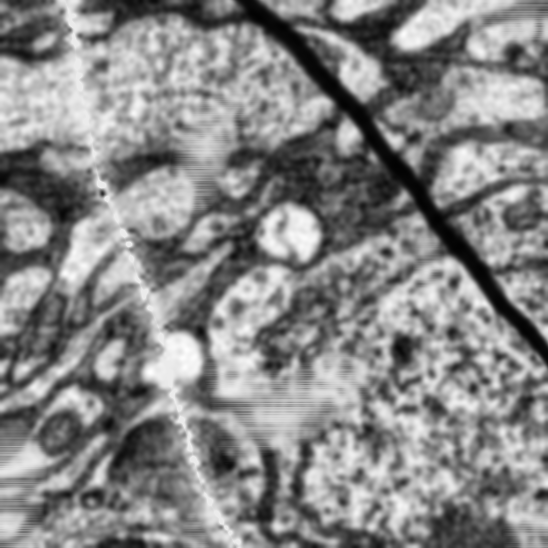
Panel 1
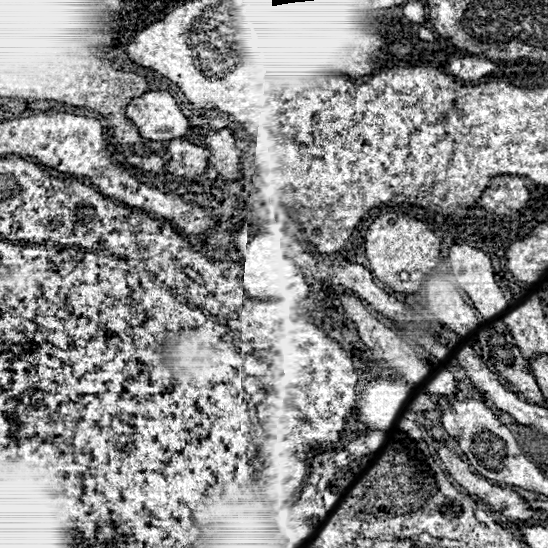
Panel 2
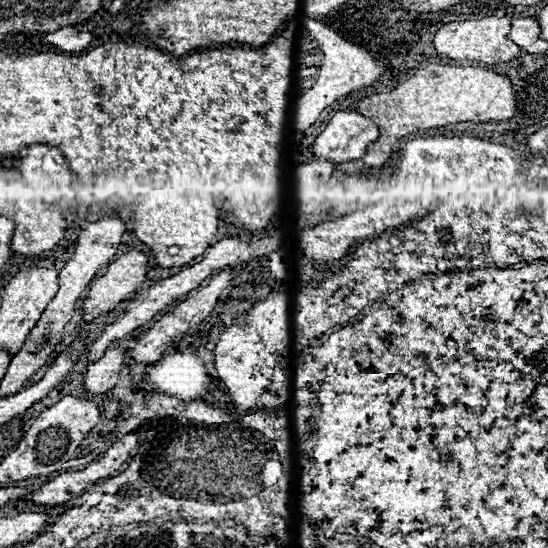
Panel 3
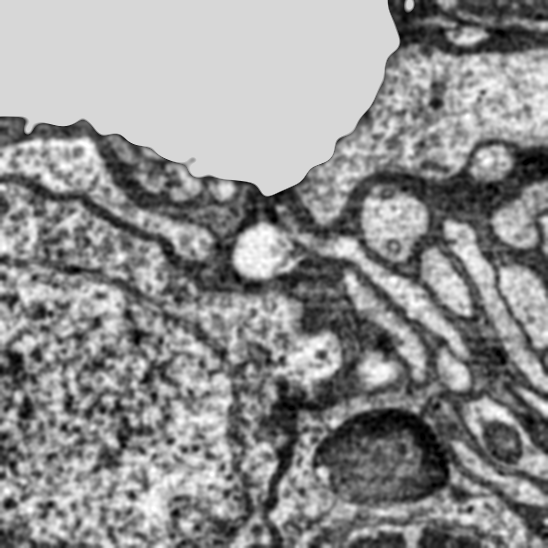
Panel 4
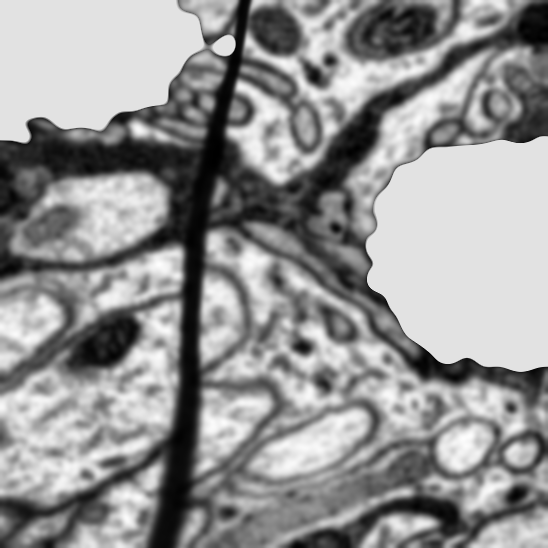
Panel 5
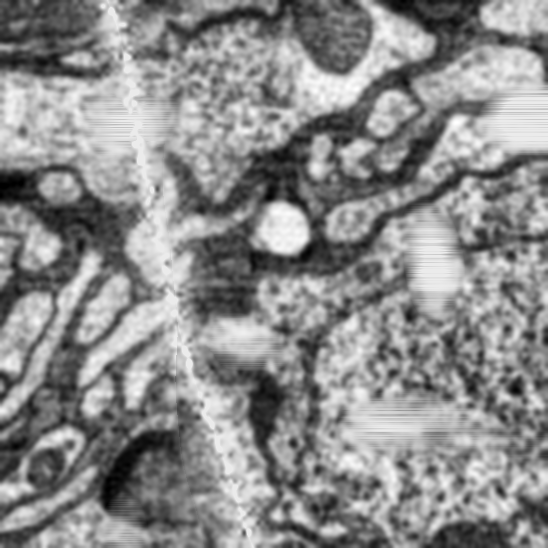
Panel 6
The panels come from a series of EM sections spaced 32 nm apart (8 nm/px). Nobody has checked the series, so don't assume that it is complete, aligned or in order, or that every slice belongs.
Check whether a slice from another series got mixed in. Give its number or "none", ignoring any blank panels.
5

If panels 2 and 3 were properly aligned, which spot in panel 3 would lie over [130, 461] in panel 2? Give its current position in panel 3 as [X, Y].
[437, 469]

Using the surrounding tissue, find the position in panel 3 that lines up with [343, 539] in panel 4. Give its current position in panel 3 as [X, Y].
[252, 538]

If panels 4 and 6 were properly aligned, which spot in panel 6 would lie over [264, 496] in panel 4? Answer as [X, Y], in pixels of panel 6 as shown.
[279, 473]

